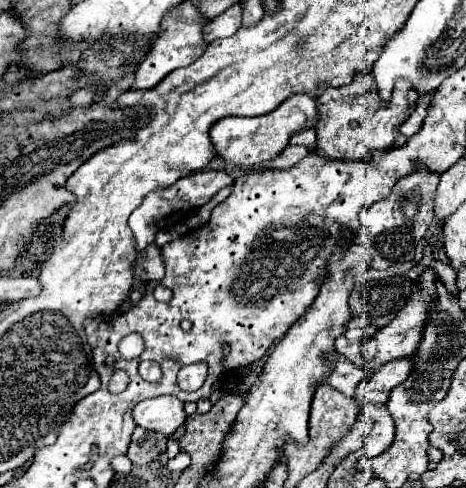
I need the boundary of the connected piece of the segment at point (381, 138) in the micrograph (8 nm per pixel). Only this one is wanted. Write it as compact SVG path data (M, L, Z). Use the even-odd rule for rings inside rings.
M398 81L394 89L392 103L376 101L376 99L354 99L354 95L346 95L346 87L326 89L316 99L316 149L314 153L326 159L338 161L370 161L372 151L394 147L396 137L400 135L396 127L400 127L416 107L416 93Z

